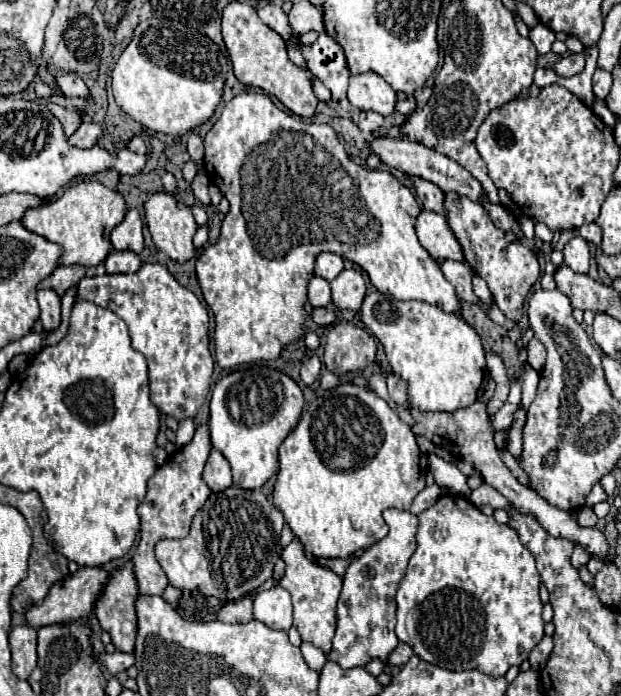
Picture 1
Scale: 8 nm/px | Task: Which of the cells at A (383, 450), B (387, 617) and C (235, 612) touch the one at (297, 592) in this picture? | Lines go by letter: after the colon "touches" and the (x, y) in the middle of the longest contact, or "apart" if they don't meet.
A: touches (304, 547)
B: touches (335, 615)
C: apart

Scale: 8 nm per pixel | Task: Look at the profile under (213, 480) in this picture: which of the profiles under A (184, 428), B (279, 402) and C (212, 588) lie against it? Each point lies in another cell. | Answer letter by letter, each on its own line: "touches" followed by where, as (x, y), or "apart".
A: apart
B: touches (228, 462)
C: touches (222, 490)

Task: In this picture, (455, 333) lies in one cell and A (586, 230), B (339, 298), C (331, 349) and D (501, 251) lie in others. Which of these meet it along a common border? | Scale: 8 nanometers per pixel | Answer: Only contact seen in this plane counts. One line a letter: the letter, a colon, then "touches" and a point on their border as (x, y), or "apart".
A: apart
B: touches (361, 304)
C: touches (368, 330)
D: apart

